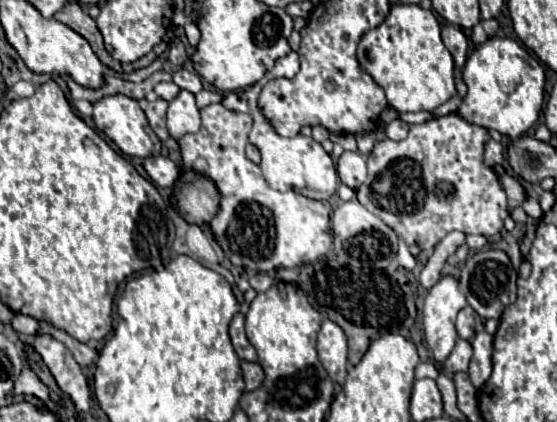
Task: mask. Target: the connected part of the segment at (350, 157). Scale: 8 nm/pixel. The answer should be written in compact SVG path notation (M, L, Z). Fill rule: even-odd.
M344 152L338 158L336 170L338 170L338 176L340 176L342 184L356 190L366 180L366 158L358 152Z

